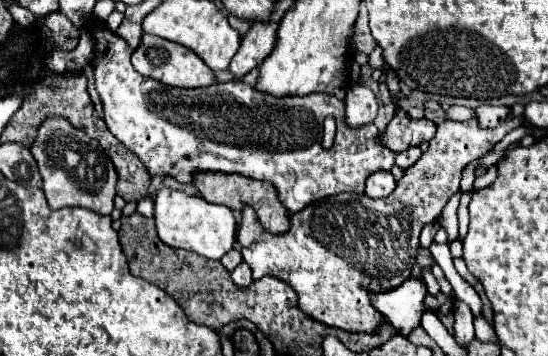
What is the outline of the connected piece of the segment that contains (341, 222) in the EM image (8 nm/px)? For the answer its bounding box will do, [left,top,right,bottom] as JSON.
[237,116,525,332]

